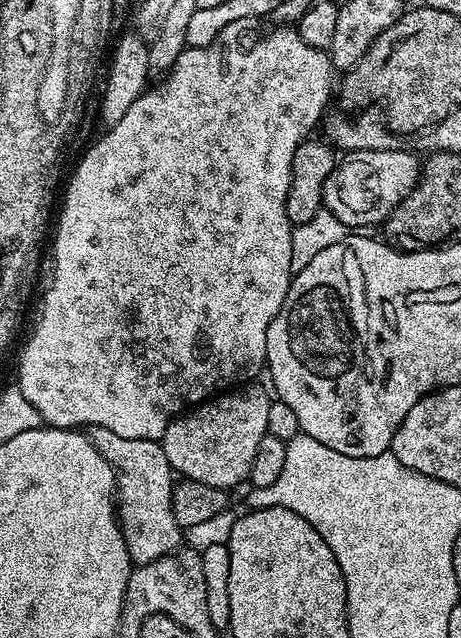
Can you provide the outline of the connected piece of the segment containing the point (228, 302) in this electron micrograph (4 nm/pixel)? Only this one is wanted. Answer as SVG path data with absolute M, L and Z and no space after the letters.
M254 18L235 19L235 23L227 23L223 31L207 47L195 47L194 49L185 48L175 59L175 63L168 73L160 78L157 86L146 88L145 92L131 103L127 115L119 119L119 123L108 126L104 130L105 134L86 151L81 157L81 162L73 169L73 174L69 177L69 186L65 189L65 202L61 205L61 218L57 221L57 238L53 241L53 278L49 281L49 290L45 293L45 298L41 301L41 318L37 321L37 326L33 329L33 334L29 337L29 342L21 349L21 362L17 365L16 384L27 395L27 403L39 411L42 422L46 426L55 429L77 429L78 427L107 427L107 431L115 431L115 435L123 435L123 439L151 439L160 441L167 427L173 422L174 417L186 412L190 406L196 407L206 400L210 395L216 395L222 391L228 391L234 387L240 387L252 382L257 372L266 368L265 356L267 355L267 327L271 327L271 319L279 315L283 303L287 299L289 285L293 281L294 271L291 267L291 239L293 238L293 226L287 219L287 191L291 183L291 159L295 159L295 151L301 142L310 136L313 128L322 124L327 110L330 108L329 96L335 93L335 70L329 54L324 49L309 47L303 43L303 39L297 34L293 27L273 27L270 33L257 33Z

